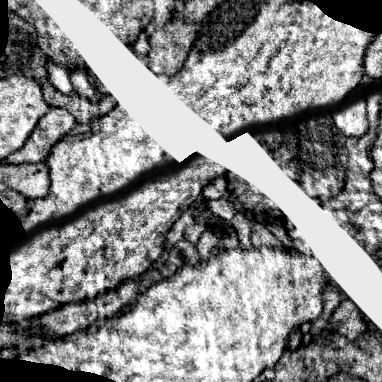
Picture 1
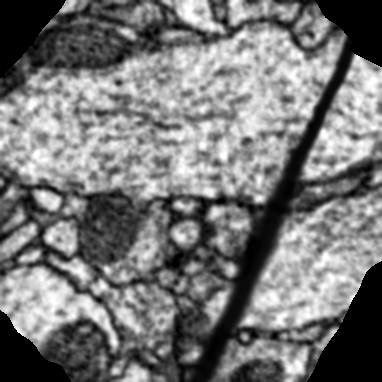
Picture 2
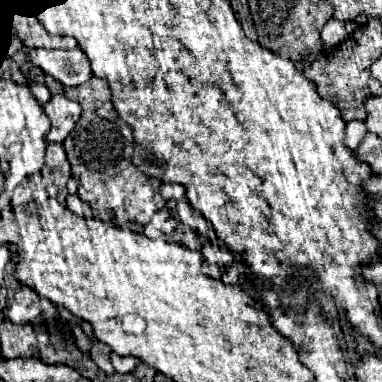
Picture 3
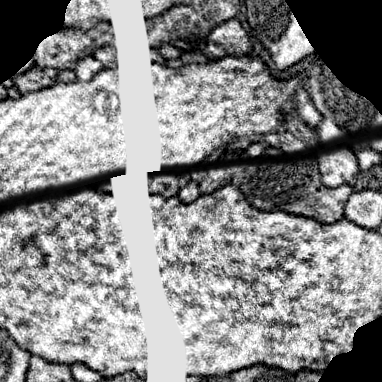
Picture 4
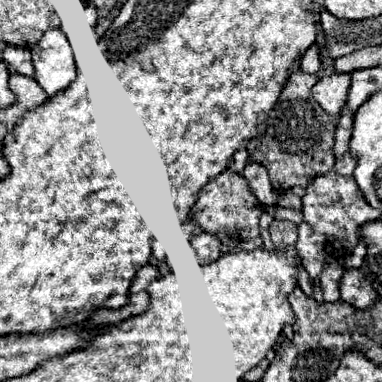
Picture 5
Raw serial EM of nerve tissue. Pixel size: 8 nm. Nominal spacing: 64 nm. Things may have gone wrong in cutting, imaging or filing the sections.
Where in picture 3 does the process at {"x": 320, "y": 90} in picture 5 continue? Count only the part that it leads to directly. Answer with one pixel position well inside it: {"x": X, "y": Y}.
{"x": 65, "y": 114}

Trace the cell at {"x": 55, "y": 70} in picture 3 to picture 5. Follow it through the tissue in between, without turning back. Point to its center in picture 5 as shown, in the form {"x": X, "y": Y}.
{"x": 310, "y": 64}

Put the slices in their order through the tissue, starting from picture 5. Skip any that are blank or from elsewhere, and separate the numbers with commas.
5, 2, 1, 4, 3

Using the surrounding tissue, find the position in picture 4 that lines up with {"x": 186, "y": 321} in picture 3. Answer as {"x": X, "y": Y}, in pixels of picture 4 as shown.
{"x": 71, "y": 145}

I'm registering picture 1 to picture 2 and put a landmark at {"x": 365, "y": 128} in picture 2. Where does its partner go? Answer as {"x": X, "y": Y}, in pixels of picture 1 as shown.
{"x": 30, "y": 280}

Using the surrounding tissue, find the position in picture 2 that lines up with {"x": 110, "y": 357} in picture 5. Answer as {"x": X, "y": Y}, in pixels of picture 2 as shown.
{"x": 346, "y": 222}

